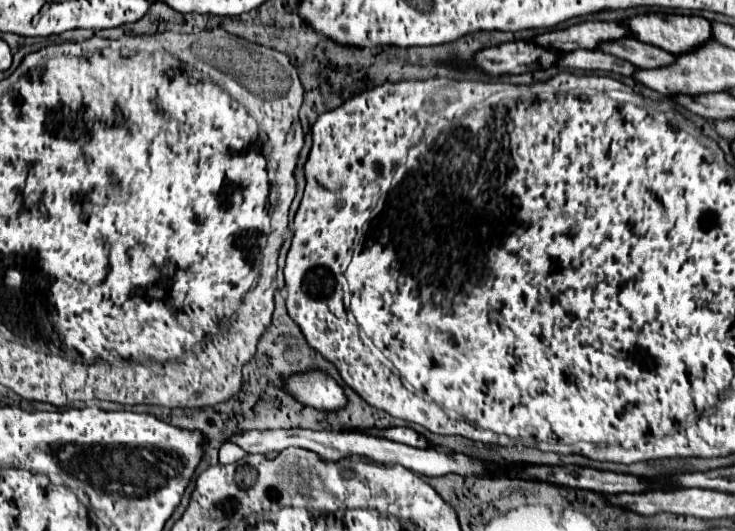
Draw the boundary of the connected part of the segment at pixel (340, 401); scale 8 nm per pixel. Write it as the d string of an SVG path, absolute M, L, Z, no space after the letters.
M306 373L306 375L292 375L290 385L286 385L290 389L290 393L302 401L304 405L314 405L316 409L328 409L334 411L342 405L346 405L346 395L342 391L342 387L328 377L326 373Z

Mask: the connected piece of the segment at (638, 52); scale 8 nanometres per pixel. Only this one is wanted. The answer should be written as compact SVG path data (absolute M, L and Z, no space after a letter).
M634 37L606 43L600 49L606 51L606 53L616 55L620 59L630 61L632 65L636 65L640 69L658 69L658 65L672 65L674 63L672 53L668 53L668 51L664 51L660 47L642 43L642 41L634 39Z

